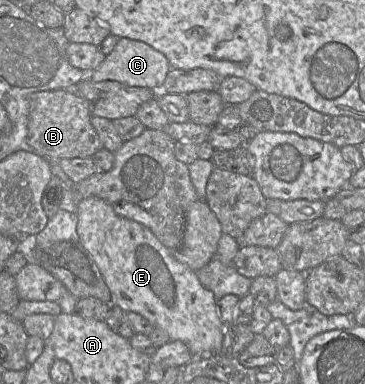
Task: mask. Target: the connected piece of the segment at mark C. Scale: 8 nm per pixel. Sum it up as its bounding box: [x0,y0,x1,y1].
[92,38,171,93]

